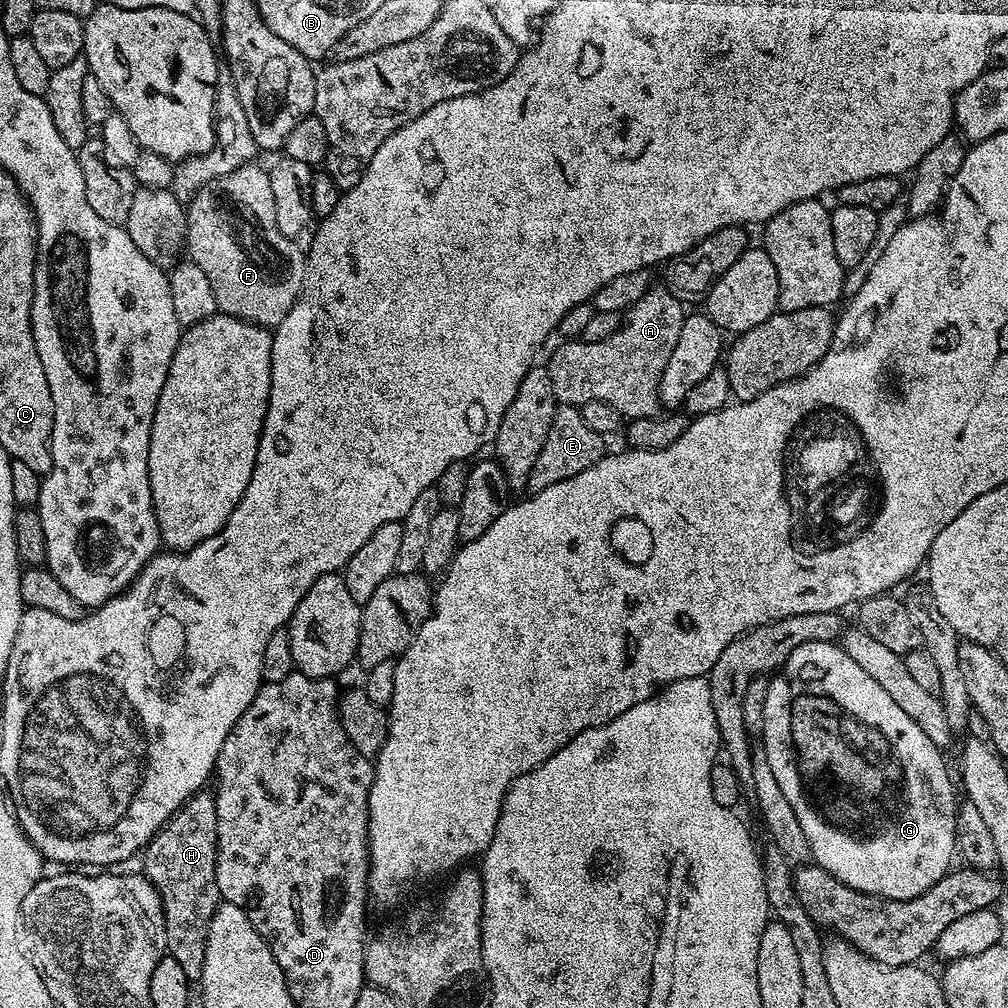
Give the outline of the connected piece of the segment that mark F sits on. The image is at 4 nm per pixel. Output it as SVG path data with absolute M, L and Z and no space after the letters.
M253 162L244 164L238 170L234 170L230 174L220 176L216 180L211 180L206 186L202 186L197 192L196 197L186 206L187 213L187 237L186 252L189 252L191 263L197 264L200 269L206 273L206 279L210 281L210 286L214 290L214 298L216 299L216 307L225 316L237 316L251 324L257 324L260 328L269 330L275 329L276 325L282 322L282 318L286 318L286 314L290 314L290 310L296 305L300 298L300 292L304 289L304 270L306 267L306 256L296 245L297 241L291 236L282 234L282 230L278 230L278 218L274 214L274 193L270 191L270 178L265 169L259 168L259 163Z

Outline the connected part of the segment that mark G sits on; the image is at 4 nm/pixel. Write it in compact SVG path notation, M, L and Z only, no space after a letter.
M815 640L798 646L798 650L794 650L779 671L769 679L762 743L770 770L774 770L774 778L778 778L778 787L782 789L782 794L786 794L794 815L798 817L802 834L806 834L806 842L810 842L812 860L834 874L834 878L846 882L846 886L871 896L881 896L884 900L905 900L930 890L930 886L934 886L934 882L941 880L953 867L952 854L954 856L957 851L958 799L952 793L952 780L948 777L948 764L943 756L945 753L929 738L926 730L922 730L922 726L918 726L918 722L914 722L914 718L910 718L910 714L906 714L906 710L902 710L894 698L890 698L890 694L886 694L886 690L882 690L882 686L878 686L878 682L874 682L874 678L870 678L870 674L866 674L866 670L862 670L862 666L858 666L858 662L854 662L854 658L844 652L839 643Z

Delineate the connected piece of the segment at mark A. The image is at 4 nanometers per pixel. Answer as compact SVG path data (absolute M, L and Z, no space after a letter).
M653 286L633 308L627 309L620 329L602 342L569 339L560 342L546 361L550 382L560 404L579 406L586 402L606 402L629 421L656 416L661 411L662 370L678 343L686 315L682 301L663 286Z

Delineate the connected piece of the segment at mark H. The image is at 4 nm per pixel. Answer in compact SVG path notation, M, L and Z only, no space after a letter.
M211 791L195 792L187 802L172 815L172 819L148 841L143 849L143 875L156 887L160 901L164 907L166 922L167 955L182 966L186 978L190 982L199 981L204 965L204 955L208 945L208 927L218 905L222 903L218 882L216 881L216 831L218 830L218 814L216 813L216 797Z

